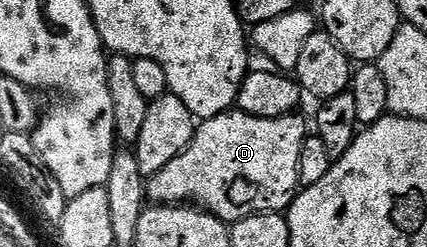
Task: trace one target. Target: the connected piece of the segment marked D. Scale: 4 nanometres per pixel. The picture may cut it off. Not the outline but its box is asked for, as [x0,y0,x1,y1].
[149,109,308,225]

